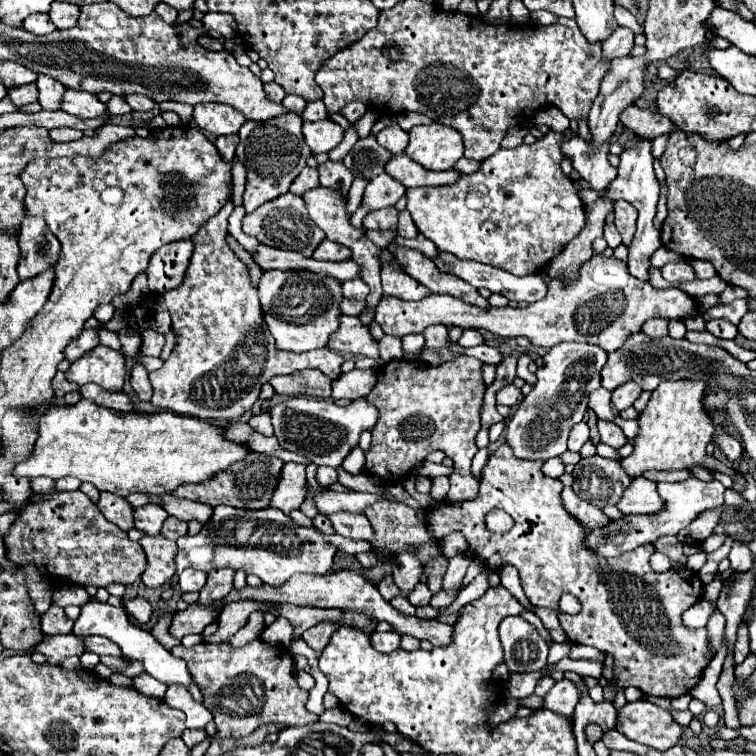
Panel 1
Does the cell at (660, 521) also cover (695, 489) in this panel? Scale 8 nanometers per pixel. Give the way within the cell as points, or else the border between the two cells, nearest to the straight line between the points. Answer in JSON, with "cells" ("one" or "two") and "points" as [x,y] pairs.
{"cells":"one","points":[[666,517]]}

